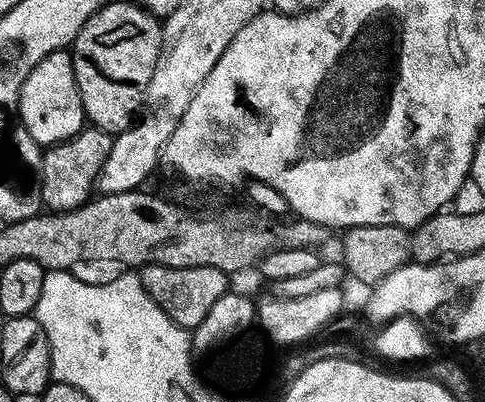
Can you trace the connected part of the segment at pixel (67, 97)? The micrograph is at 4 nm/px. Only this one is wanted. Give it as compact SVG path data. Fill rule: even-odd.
M67 50L56 51L35 67L26 77L20 90L19 126L34 137L41 148L47 149L56 143L73 139L86 126L86 116L80 90L76 84L76 65Z

